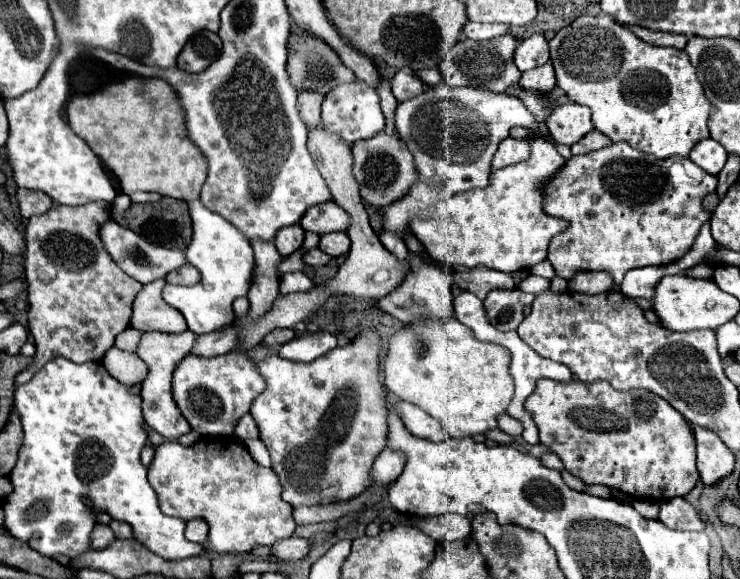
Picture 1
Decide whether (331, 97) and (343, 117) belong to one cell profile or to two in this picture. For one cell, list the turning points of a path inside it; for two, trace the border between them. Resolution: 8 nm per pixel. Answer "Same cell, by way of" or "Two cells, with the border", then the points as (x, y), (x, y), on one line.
Same cell, by way of (346, 99)

